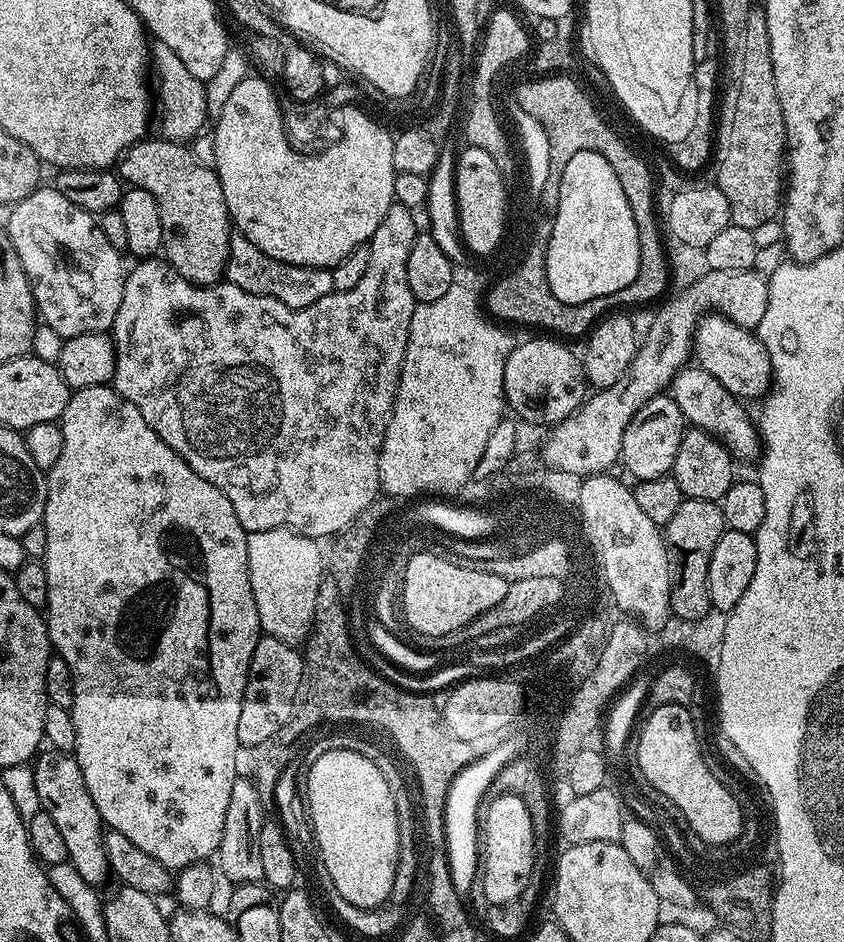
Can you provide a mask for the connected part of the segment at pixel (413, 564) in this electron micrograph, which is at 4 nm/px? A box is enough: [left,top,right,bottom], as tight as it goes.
[402,551,509,638]

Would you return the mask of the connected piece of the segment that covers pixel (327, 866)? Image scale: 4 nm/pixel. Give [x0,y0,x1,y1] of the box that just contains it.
[306,750,400,908]

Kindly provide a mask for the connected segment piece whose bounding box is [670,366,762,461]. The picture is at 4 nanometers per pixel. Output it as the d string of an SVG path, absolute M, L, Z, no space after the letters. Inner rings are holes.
M685 366L672 379L670 395L674 402L678 402L678 410L682 410L685 421L693 428L701 428L709 436L716 437L728 450L728 455L740 460L755 461L762 451L760 433L757 425L744 413L739 399L727 392L714 378L714 374L706 374L706 370L699 366Z

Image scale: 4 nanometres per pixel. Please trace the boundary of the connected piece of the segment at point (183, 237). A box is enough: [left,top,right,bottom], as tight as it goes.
[118,138,234,284]

